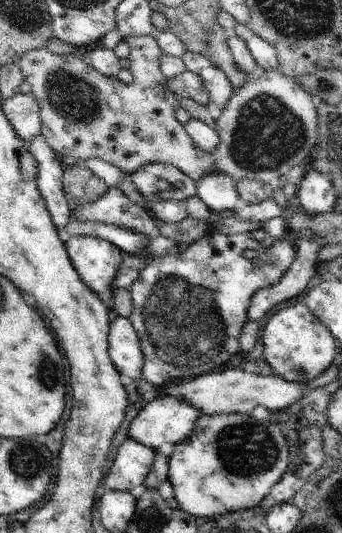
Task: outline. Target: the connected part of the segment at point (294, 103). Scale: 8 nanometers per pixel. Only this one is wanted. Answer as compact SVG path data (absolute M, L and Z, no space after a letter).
M128 35L124 39L130 48L131 84L116 77L107 77L72 53L55 55L46 48L32 49L19 60L23 77L31 84L31 93L40 103L41 133L60 159L65 156L73 156L79 162L102 159L130 175L150 163L171 164L196 184L206 175L220 173L234 179L234 184L250 179L276 185L292 169L313 158L318 140L318 113L313 96L302 88L296 78L286 77L280 68L265 70L257 77L250 76L223 108L219 121L221 141L213 151L205 151L192 140L184 125L176 120L175 110L180 97L170 90L169 80L162 74L163 51L156 37Z

